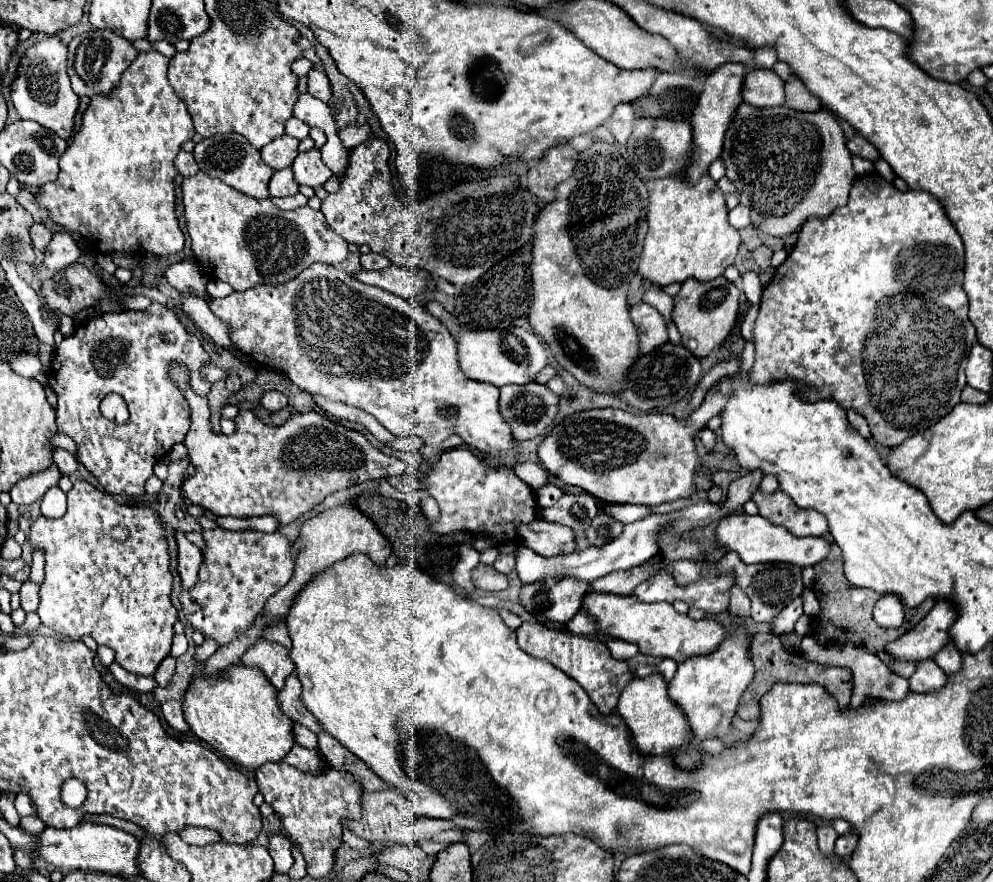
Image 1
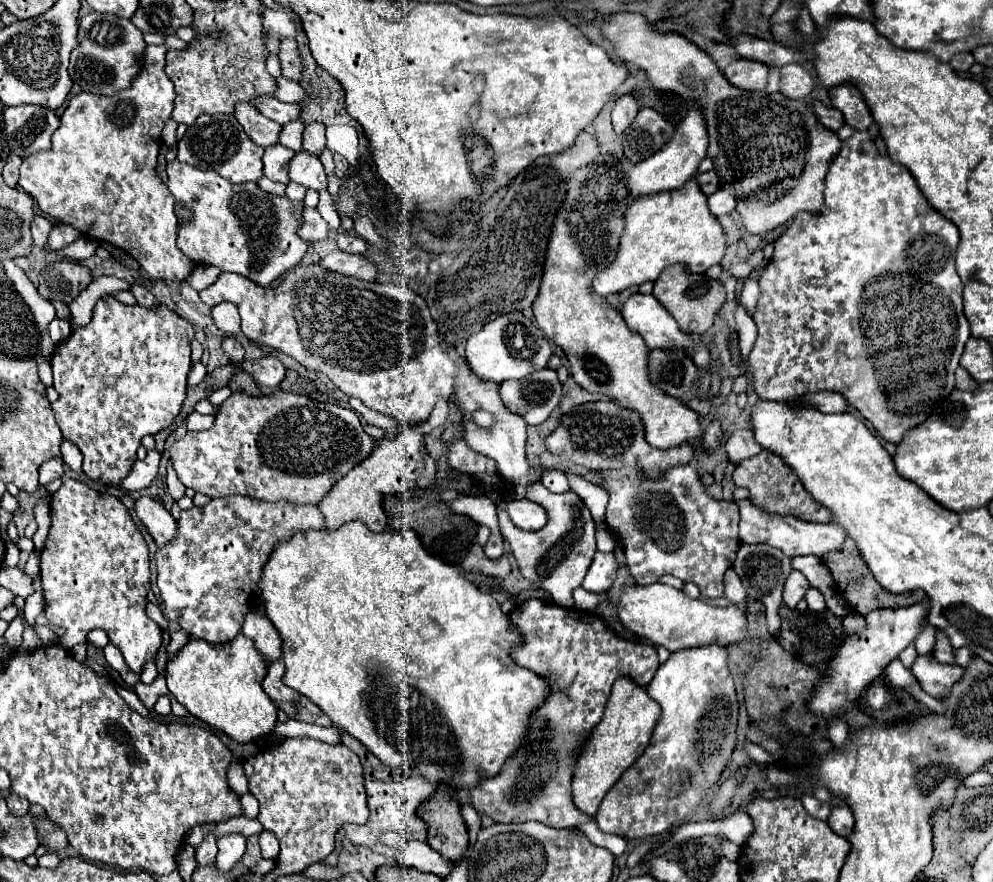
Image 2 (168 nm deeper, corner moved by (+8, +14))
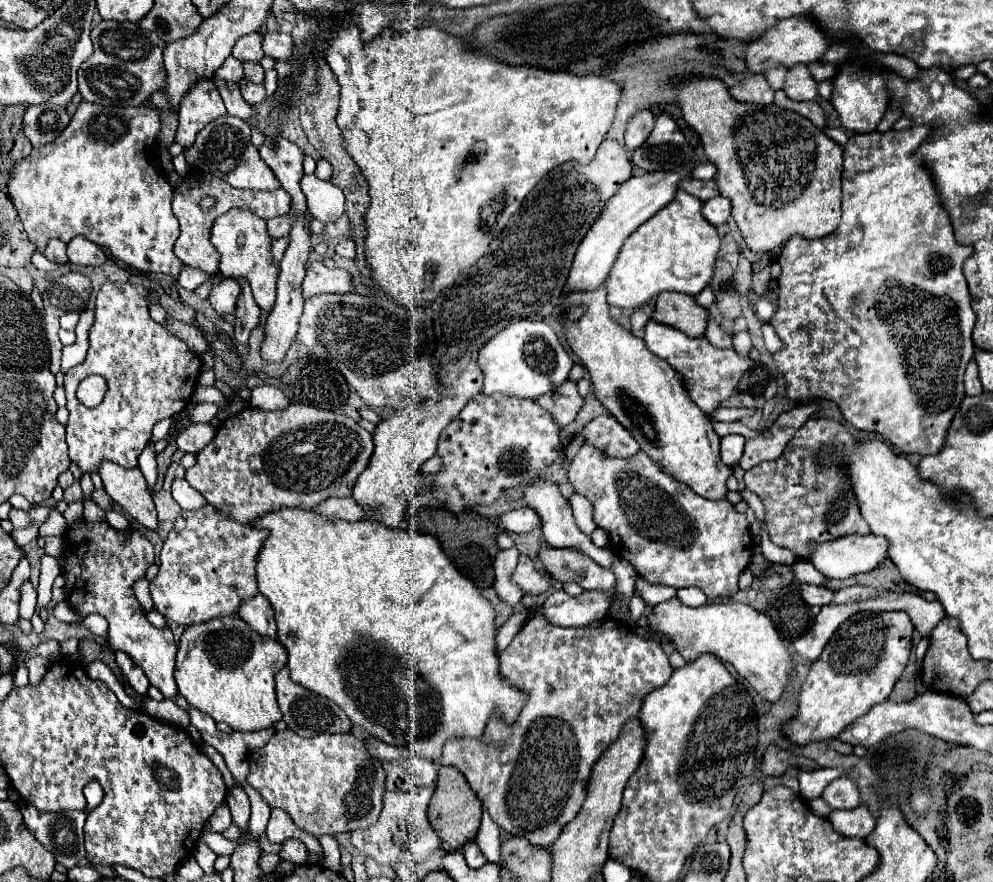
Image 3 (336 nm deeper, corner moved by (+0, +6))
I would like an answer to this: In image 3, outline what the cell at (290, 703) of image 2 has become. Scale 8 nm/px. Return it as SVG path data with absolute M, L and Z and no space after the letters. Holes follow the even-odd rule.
M288 667L276 673L276 695L278 695L282 719L300 737L314 737L318 733L348 733L352 729L352 723L348 721L346 713L336 703L328 701L326 697L320 697L318 693L312 693L310 689L304 689L302 685L296 685L288 677Z

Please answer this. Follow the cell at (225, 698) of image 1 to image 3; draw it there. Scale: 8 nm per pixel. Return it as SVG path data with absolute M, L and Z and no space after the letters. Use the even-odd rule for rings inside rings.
M218 617L204 621L200 625L188 625L178 641L176 655L176 683L190 707L200 709L210 715L216 723L226 723L234 731L260 731L272 727L282 719L282 713L276 703L274 675L286 665L286 649L274 637L264 637L248 629L248 623L240 617Z

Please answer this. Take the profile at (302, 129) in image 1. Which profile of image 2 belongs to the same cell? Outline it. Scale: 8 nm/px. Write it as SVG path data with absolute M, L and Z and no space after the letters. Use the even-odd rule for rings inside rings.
M266 97L266 101L262 99L258 109L262 115L266 115L268 119L272 119L280 125L286 125L286 123L290 123L302 115L302 109L298 103L282 103L276 97Z

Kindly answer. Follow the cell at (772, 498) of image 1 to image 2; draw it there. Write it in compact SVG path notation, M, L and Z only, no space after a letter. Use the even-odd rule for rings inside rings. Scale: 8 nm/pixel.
M764 449L758 455L754 455L752 459L746 459L740 465L736 465L732 479L738 487L746 487L750 491L750 501L754 505L766 509L768 513L794 515L802 521L818 521L818 523L830 521L828 509L824 509L820 503L812 501L812 495L806 493L806 489L802 487L798 477L792 473L792 469L786 467L784 461L778 455L774 455L772 451Z

